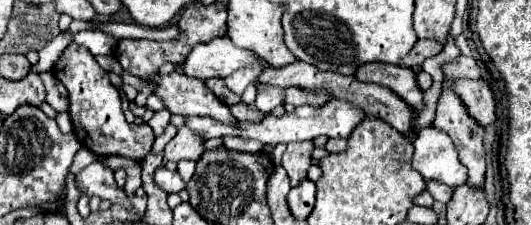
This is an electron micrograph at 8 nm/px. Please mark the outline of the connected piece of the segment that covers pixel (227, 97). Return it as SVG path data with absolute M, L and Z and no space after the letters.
M212 78L212 80L206 80L206 86L220 98L220 100L224 100L228 106L232 106L232 104L236 104L236 102L240 102L240 96L236 96L236 94L232 94L226 86L224 86L224 80L220 80L220 78Z

